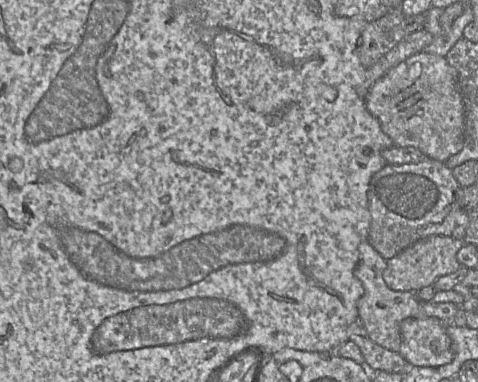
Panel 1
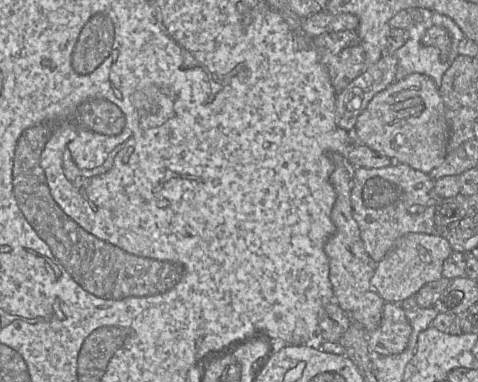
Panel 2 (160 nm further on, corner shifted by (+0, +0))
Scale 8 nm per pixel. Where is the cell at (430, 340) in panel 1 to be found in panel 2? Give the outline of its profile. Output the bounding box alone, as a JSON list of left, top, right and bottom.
[368,302,412,354]

